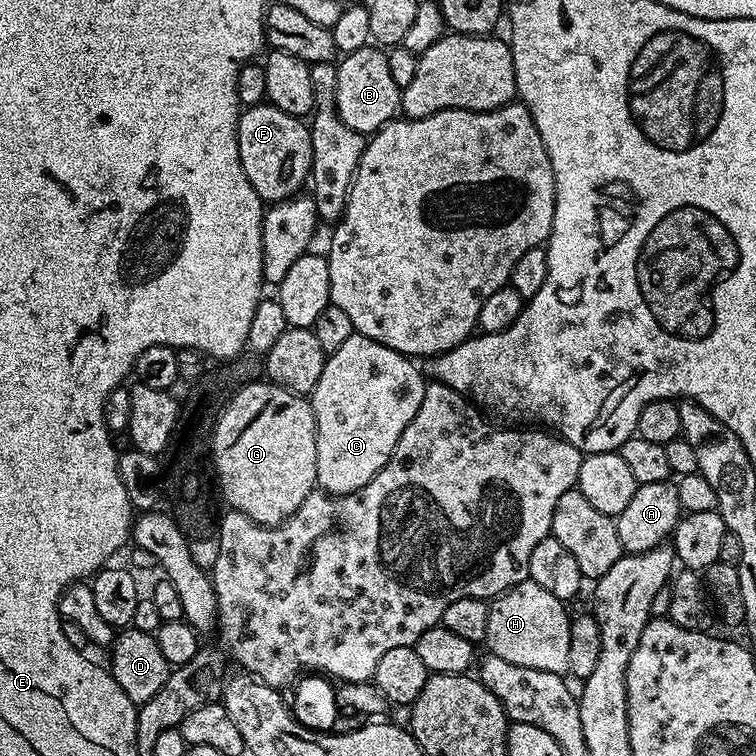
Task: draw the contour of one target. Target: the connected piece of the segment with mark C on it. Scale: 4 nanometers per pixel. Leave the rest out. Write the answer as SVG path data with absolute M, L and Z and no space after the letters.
M359 334L346 338L338 350L327 353L322 378L318 378L318 386L314 386L310 393L316 423L316 482L319 491L330 496L357 492L374 478L374 474L378 474L378 470L382 470L382 466L386 466L394 446L398 446L398 438L402 438L402 430L406 430L410 418L414 418L418 406L422 406L426 377L412 364L415 363L401 352Z

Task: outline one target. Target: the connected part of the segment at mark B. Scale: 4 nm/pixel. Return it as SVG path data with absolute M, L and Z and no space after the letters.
M379 47L354 50L339 61L336 113L340 115L342 122L346 122L346 126L350 126L350 130L365 134L377 132L400 112L401 91L398 82L394 82L394 77L390 75L388 57Z

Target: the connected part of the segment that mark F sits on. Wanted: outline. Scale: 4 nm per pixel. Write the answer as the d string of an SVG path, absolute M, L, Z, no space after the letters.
M267 102L245 107L240 114L235 140L242 158L242 170L250 178L250 186L265 202L291 200L309 183L312 143L309 125L301 117L291 116Z

